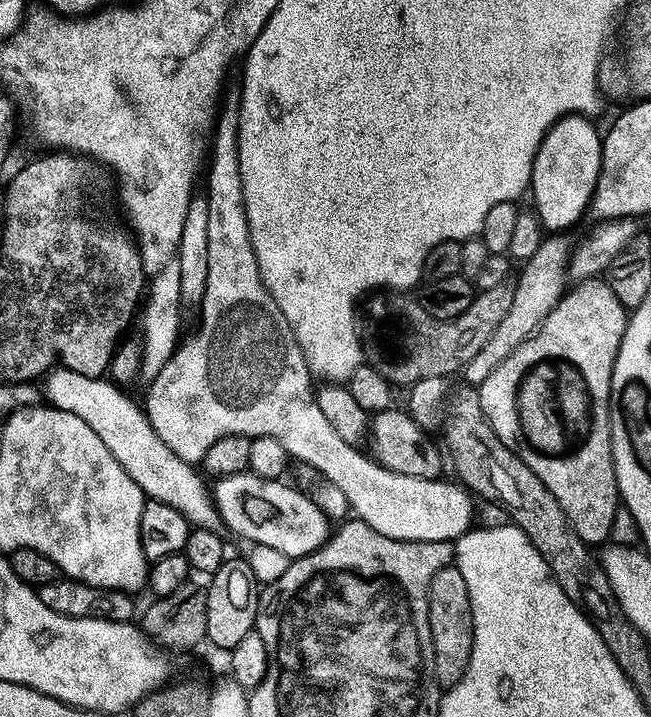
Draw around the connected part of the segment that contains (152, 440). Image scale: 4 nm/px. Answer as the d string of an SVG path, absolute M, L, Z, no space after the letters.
M57 366L47 373L43 377L43 383L48 387L48 396L52 399L49 400L51 407L61 408L82 418L82 422L86 422L86 426L90 426L90 430L94 430L94 434L102 438L106 450L114 454L122 470L126 470L126 474L130 474L130 478L138 482L147 499L174 506L188 519L189 525L197 528L221 527L220 513L216 510L209 485L204 485L205 477L164 445L162 438L158 438L153 430L147 411L141 405L139 408L124 393L127 391L111 379L78 374L63 366Z

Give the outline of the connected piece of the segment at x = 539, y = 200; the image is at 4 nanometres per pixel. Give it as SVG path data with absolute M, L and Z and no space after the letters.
M562 116L556 125L542 138L538 146L538 154L532 167L532 183L530 185L531 207L540 221L541 229L552 234L560 234L571 224L579 222L589 211L594 194L594 186L600 173L601 133L591 119L586 116Z

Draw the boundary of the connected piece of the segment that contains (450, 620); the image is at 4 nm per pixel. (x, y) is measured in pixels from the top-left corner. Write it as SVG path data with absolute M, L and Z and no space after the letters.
M456 567L443 568L432 576L428 587L428 617L434 646L434 674L441 689L447 690L462 678L462 674L466 674L474 642L470 590L466 586L466 578L462 578Z

